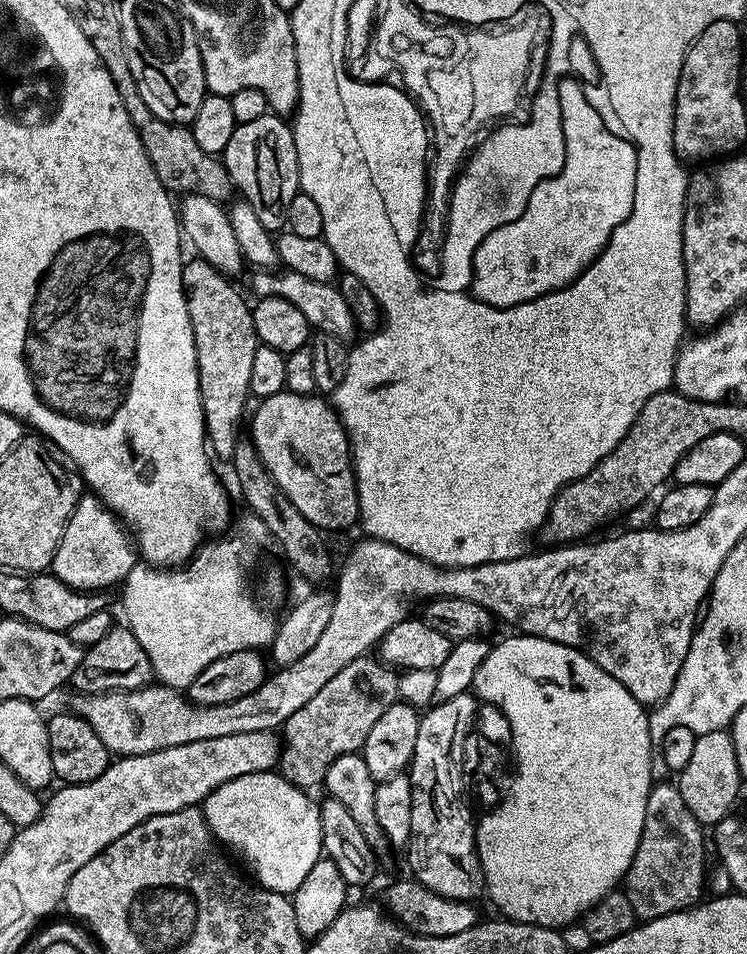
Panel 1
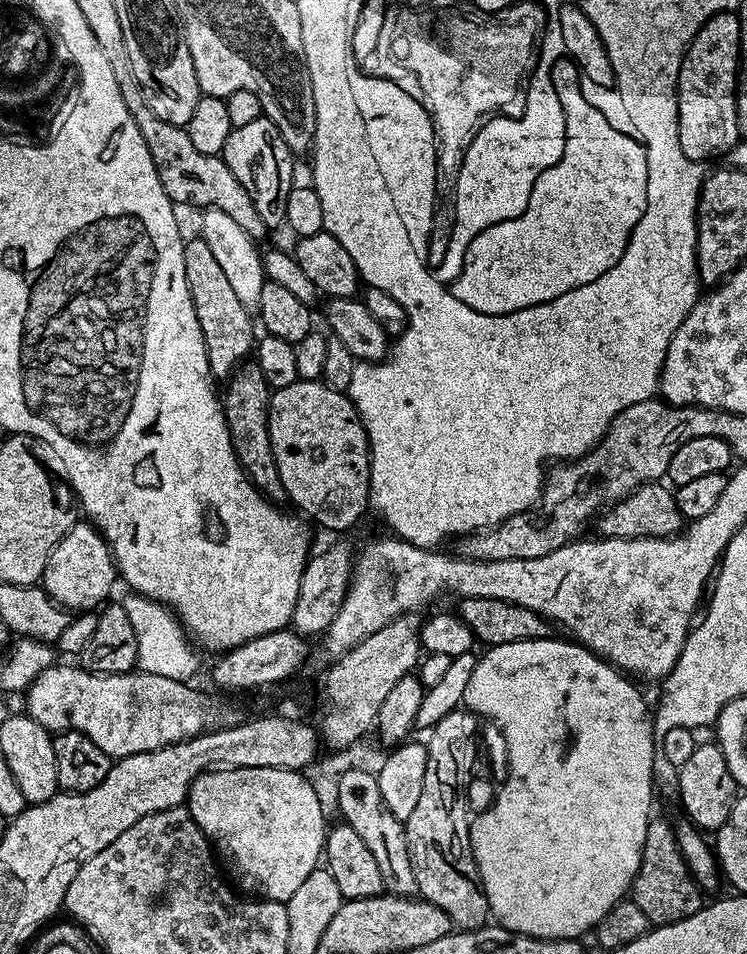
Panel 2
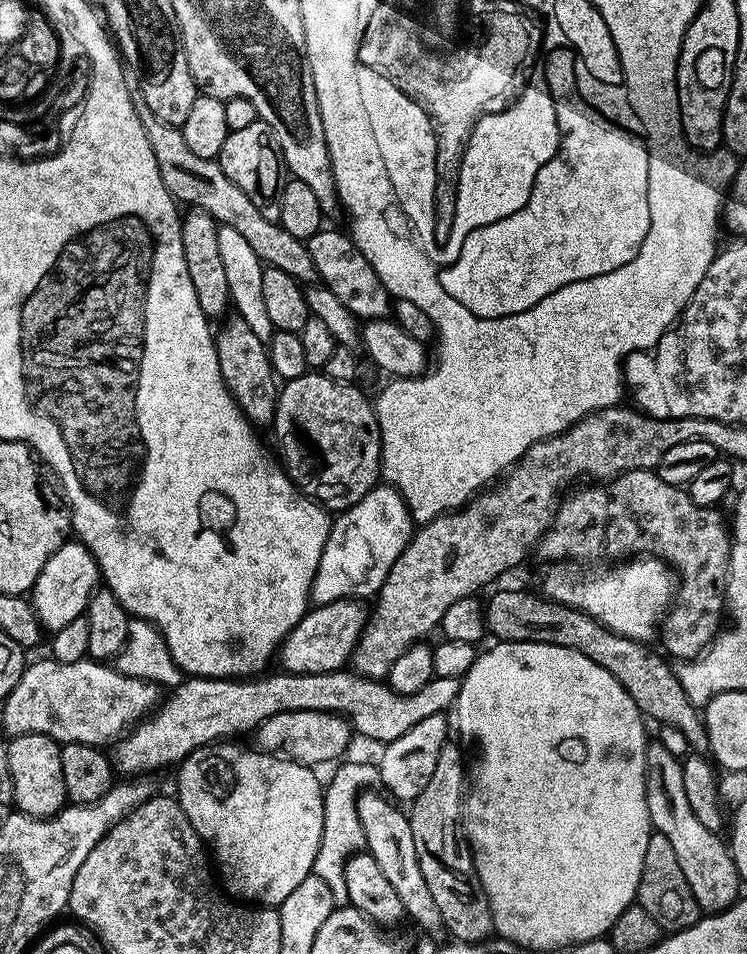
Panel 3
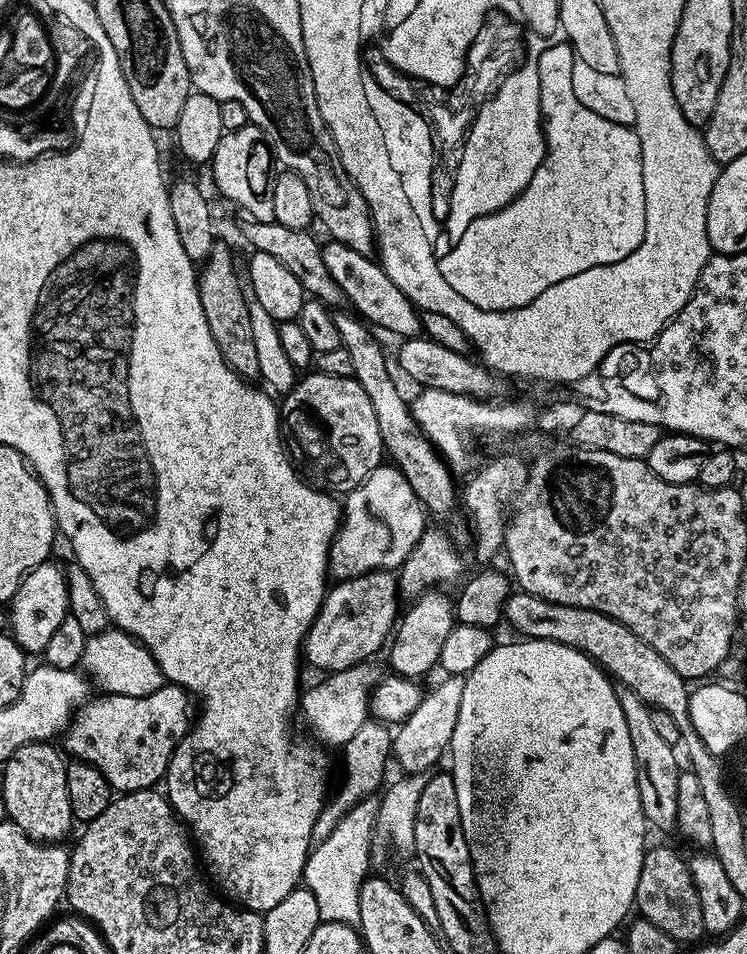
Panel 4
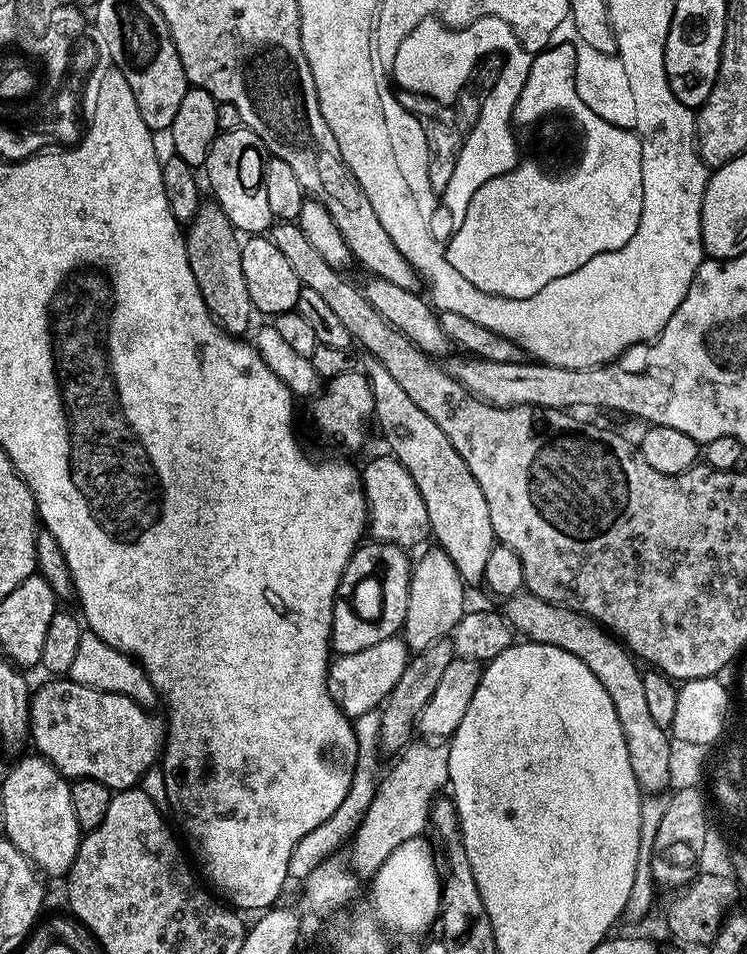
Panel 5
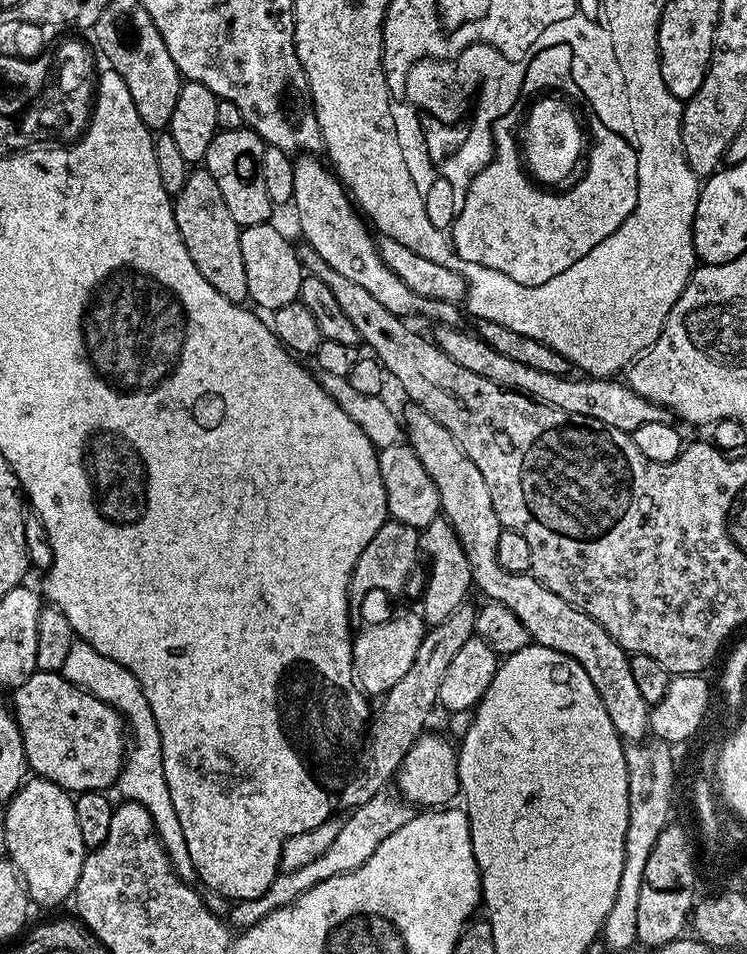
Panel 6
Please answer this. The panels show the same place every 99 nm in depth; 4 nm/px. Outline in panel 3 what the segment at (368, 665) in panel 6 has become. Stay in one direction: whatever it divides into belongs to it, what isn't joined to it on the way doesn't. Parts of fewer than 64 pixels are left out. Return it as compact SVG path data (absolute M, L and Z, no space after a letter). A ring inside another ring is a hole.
M298 710L297 712L279 712L274 714L255 729L254 737L259 751L293 760L296 764L317 766L339 761L345 755L348 743L354 735L354 729L343 716L335 712L322 710Z

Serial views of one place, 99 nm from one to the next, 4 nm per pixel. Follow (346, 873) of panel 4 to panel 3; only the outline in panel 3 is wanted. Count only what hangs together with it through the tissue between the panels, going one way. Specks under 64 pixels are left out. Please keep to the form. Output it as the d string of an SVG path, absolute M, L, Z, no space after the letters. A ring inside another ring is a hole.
M341 761L329 784L325 785L323 804L322 838L319 840L318 854L315 855L313 875L322 878L322 882L330 888L331 896L337 905L345 905L348 901L346 894L345 864L350 856L365 849L365 836L357 810L358 795L367 790L377 789L381 785L379 765L356 764Z

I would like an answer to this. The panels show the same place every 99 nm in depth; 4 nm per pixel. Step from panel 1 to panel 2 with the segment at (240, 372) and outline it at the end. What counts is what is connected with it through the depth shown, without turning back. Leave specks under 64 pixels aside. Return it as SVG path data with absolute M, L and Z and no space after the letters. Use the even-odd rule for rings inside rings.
M199 238L185 239L186 286L190 286L190 298L194 302L194 314L198 314L198 326L202 326L202 338L206 346L206 358L213 377L231 377L254 352L252 336L253 313L234 295L230 281L214 258L210 246Z

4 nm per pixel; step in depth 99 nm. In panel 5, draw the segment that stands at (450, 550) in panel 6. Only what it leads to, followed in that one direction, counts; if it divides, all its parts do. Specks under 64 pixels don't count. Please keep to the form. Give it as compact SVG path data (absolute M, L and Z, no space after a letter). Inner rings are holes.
M432 546L429 552L421 554L420 561L412 564L410 594L406 598L406 618L402 629L409 653L421 652L434 646L434 642L451 637L454 626L458 626L466 611L464 591L466 585L458 574L458 566L450 562L450 554L440 547Z

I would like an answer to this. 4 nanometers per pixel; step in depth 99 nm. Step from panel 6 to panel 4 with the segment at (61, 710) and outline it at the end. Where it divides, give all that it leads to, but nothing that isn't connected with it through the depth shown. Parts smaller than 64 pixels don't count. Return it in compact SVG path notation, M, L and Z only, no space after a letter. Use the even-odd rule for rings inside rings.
M165 682L161 688L154 690L154 694L134 698L133 696L114 696L100 694L89 698L76 709L68 721L67 728L62 733L62 748L73 761L94 766L110 782L113 793L137 792L147 788L155 789L156 784L165 779L168 763L179 746L180 740L188 733L194 723L193 697L176 684Z

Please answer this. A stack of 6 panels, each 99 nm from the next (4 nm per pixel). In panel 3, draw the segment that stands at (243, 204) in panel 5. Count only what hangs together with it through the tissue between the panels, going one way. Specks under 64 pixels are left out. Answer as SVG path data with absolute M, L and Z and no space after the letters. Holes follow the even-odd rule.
M257 118L243 130L229 132L218 163L226 178L230 178L230 182L234 182L234 186L238 186L238 190L242 190L242 194L246 194L246 198L250 198L250 202L254 202L254 206L260 209L262 218L279 221L280 191L284 188L286 169L279 135L272 131L265 120Z

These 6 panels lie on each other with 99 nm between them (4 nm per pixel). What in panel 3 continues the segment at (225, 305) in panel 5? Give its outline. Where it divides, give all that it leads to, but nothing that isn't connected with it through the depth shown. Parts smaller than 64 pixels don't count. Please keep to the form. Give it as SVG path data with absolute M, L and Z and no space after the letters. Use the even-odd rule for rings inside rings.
M229 315L224 322L220 332L218 328L214 336L218 354L218 370L224 379L224 386L253 426L271 425L276 418L278 377L270 366L268 345L265 340L258 338L258 334L254 334L254 330L250 330L250 326L246 326L241 316Z

